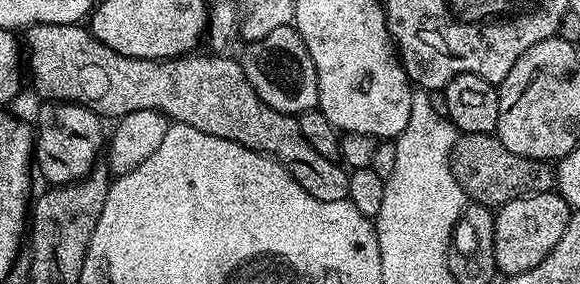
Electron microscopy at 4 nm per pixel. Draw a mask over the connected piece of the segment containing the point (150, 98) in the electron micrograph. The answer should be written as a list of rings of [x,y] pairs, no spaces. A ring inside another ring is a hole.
[[[36,24],[24,30],[24,62],[28,67],[28,82],[34,85],[40,97],[46,98],[42,100],[74,102],[106,120],[117,120],[128,112],[144,108],[159,110],[174,122],[187,122],[192,128],[200,128],[200,132],[208,132],[208,136],[220,136],[244,148],[269,154],[294,177],[304,192],[308,192],[308,196],[316,200],[324,200],[328,204],[347,201],[349,173],[338,162],[328,160],[328,156],[320,156],[320,152],[304,140],[297,117],[268,108],[268,104],[256,96],[256,88],[248,84],[248,76],[244,76],[244,68],[237,57],[208,58],[202,53],[161,60],[133,58],[112,52],[108,44],[100,44],[100,40],[96,40],[96,36],[82,24]]]

